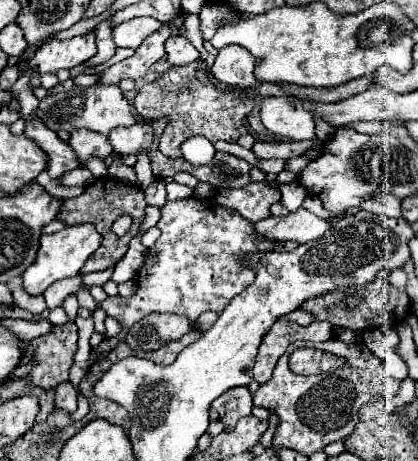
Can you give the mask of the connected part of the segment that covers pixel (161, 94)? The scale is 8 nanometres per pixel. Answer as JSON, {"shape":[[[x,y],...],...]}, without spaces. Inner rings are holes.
{"shape":[[[194,60],[186,66],[174,66],[154,82],[144,84],[134,98],[134,108],[140,116],[146,116],[150,120],[162,120],[162,118],[168,120],[164,134],[160,138],[160,150],[170,158],[178,158],[182,156],[180,144],[196,134],[202,134],[210,142],[216,140],[236,142],[242,134],[248,132],[244,118],[252,112],[256,104],[254,100],[256,100],[254,92],[242,96],[240,90],[228,90],[228,92],[218,90],[208,78],[206,62]]]}

